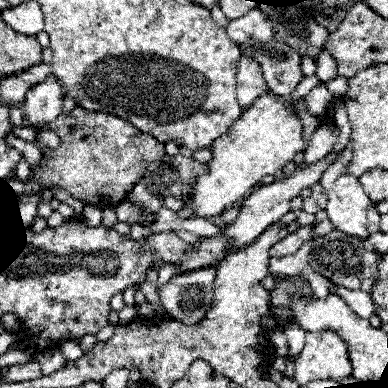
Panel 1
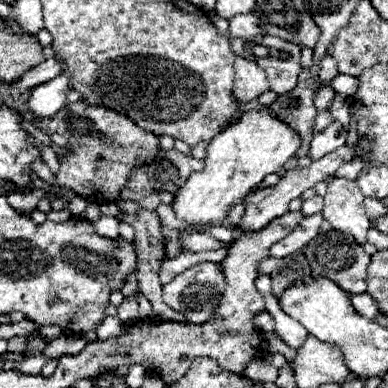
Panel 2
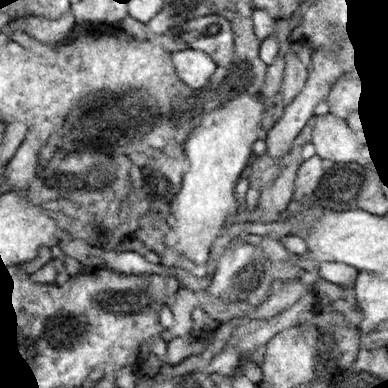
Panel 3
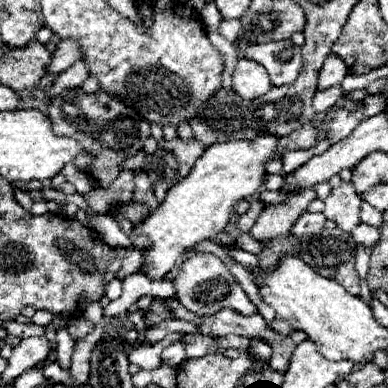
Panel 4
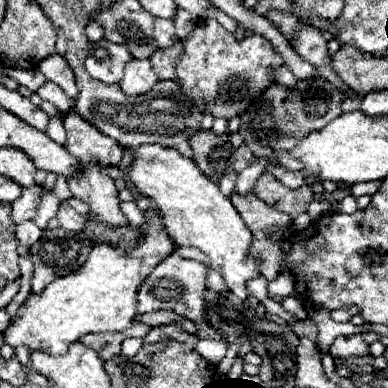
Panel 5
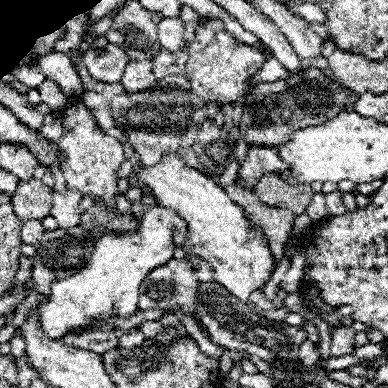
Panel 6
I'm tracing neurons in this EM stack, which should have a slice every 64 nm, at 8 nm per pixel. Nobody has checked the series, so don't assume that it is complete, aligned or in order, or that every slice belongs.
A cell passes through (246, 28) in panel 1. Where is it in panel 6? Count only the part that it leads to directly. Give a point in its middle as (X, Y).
(170, 32)

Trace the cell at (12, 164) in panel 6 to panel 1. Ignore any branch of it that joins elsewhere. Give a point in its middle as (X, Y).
(381, 185)

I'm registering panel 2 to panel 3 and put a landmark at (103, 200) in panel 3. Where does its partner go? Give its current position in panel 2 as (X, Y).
(110, 159)

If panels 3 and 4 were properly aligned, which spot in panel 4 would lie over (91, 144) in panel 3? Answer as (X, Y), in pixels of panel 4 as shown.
(124, 104)

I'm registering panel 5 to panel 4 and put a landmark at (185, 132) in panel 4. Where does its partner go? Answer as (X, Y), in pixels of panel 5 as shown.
(202, 132)

